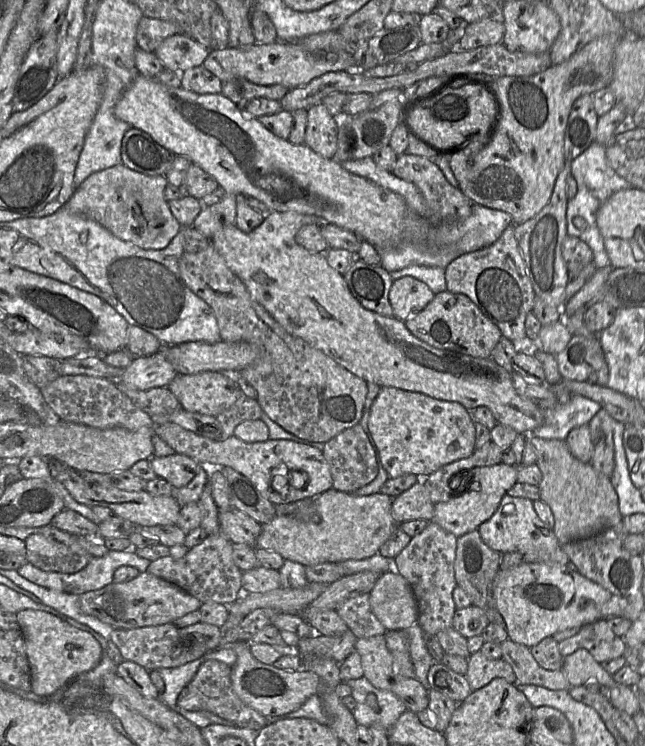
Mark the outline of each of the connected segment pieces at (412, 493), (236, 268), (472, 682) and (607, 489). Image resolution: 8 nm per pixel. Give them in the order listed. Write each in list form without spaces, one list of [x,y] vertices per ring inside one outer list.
[[[419,480],[392,500],[391,513],[398,524],[418,519],[431,521],[434,506],[423,482]]]
[[[292,211],[268,212],[262,224],[253,231],[245,233],[236,225],[229,225],[210,239],[210,245],[244,283],[252,299],[263,306],[289,334],[321,350],[365,382],[458,402],[469,411],[486,406],[497,424],[511,427],[518,434],[529,434],[543,424],[546,410],[541,409],[534,401],[520,396],[513,386],[511,372],[491,358],[475,358],[459,352],[434,348],[416,338],[407,329],[405,322],[394,316],[385,317],[365,309],[350,292],[343,274],[328,264],[325,253],[310,252],[296,242],[295,236],[302,226],[322,226],[325,223],[327,222],[322,218],[310,214]]]
[[[481,651],[468,658],[468,669],[465,674],[471,691],[478,690],[489,684],[494,678],[503,678],[514,684],[516,677],[510,664],[500,659],[489,659]]]
[[[530,435],[529,440],[536,452],[536,465],[542,473],[538,485],[540,500],[545,502],[553,513],[553,532],[560,546],[594,536],[624,520],[610,478],[597,472],[591,463],[576,459],[565,440],[543,439]]]

